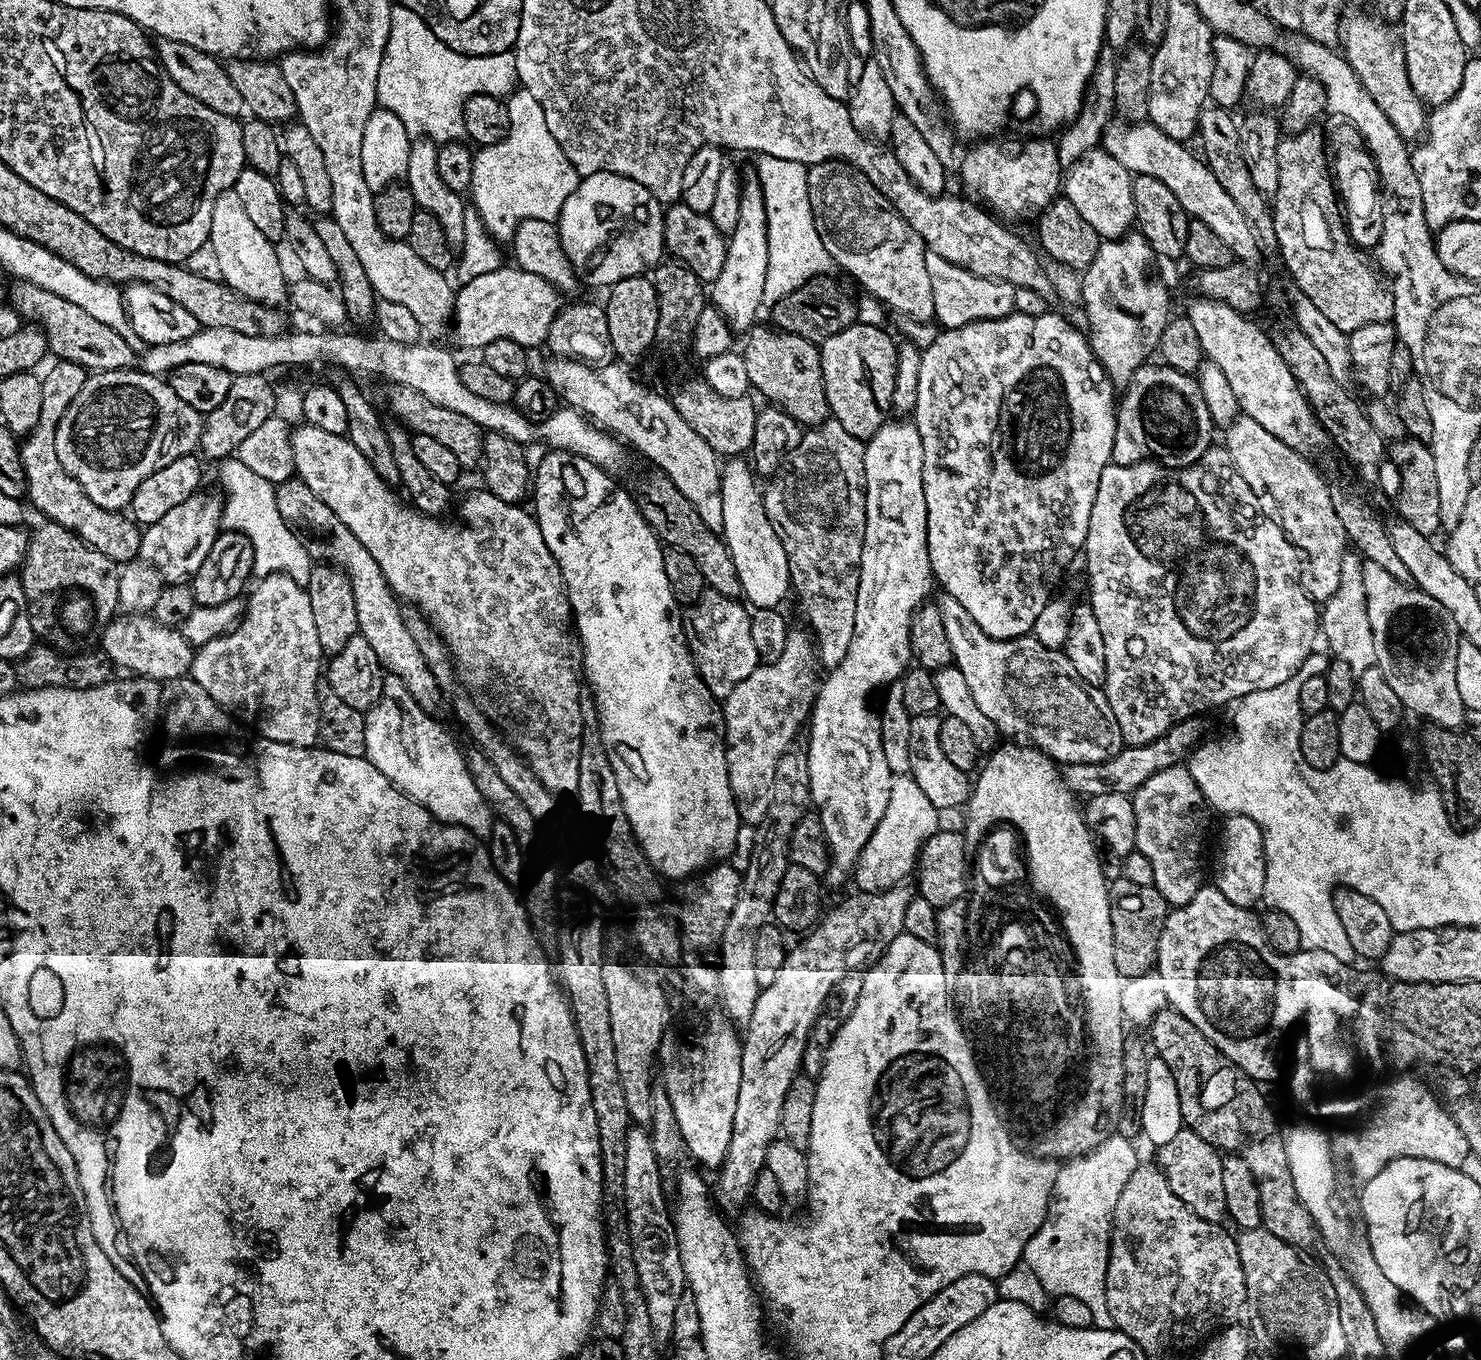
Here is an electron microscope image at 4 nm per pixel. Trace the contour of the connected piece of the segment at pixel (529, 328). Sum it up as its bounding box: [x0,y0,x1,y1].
[454,266,562,350]

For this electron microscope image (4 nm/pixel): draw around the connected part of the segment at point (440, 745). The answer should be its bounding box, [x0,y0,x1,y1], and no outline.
[364,679,494,837]

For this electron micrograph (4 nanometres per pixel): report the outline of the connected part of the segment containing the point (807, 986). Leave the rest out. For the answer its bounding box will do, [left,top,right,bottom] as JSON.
[714,883,914,1213]

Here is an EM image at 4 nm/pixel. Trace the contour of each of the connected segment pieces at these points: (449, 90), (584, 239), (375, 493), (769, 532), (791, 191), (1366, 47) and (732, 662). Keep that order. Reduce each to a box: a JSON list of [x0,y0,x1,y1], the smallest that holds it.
[[376,5,518,145],[558,172,665,286],[291,423,585,794],[720,458,792,608],[754,154,836,308],[1341,9,1427,142],[683,590,760,698]]

